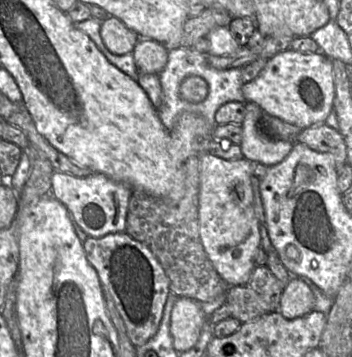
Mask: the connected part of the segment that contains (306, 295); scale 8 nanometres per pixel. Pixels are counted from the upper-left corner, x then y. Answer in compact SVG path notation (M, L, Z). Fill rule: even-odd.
M291 277L284 286L278 312L292 320L305 316L314 310L315 296L305 280Z

